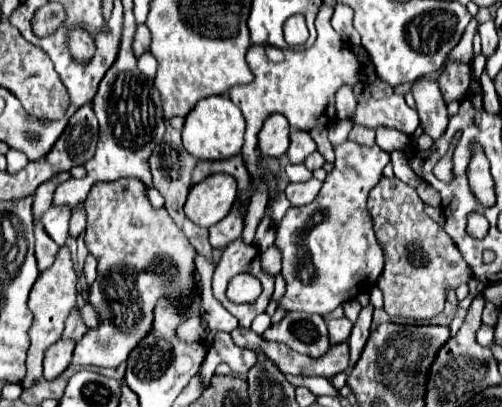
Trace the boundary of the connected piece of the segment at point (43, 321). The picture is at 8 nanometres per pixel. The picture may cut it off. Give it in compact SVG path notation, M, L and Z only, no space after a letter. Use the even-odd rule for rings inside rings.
M60 247L58 249L58 257L54 259L52 267L48 271L42 271L38 281L34 283L34 287L30 289L30 297L28 297L28 307L34 313L34 321L30 327L30 349L28 349L28 359L26 359L26 379L22 381L22 387L28 389L30 385L34 385L40 377L42 377L42 361L44 361L44 353L46 349L58 341L62 337L62 329L64 329L64 321L70 315L70 311L76 305L76 271L74 271L74 261L72 255L68 251L68 247Z

